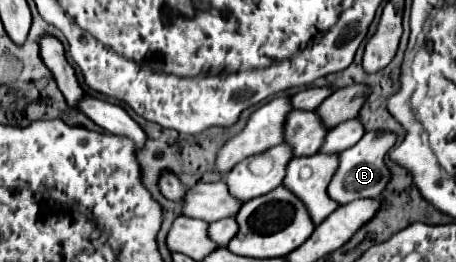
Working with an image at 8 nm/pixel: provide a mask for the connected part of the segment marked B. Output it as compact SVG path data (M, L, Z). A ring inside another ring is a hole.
M369 131L359 139L359 143L341 151L337 171L335 171L335 175L329 183L329 195L339 205L347 205L355 199L377 199L381 195L381 191L385 189L387 181L389 181L389 173L387 173L387 167L385 167L383 159L393 145L395 145L395 135L393 133Z

